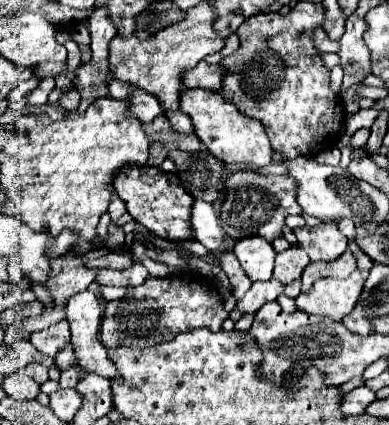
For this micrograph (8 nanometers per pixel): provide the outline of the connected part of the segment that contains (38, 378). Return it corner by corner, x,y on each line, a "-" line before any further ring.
30,363
24,367
24,373
30,375
36,383
46,383
48,381
48,367
40,365
40,363

